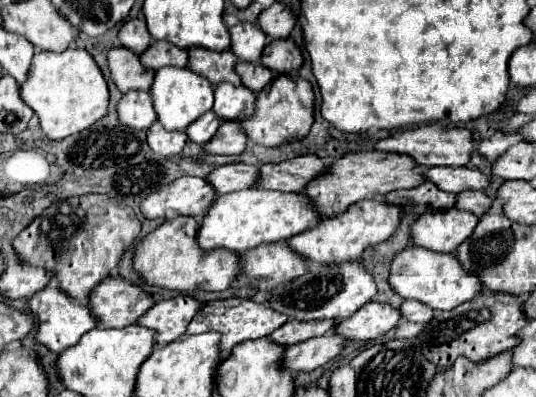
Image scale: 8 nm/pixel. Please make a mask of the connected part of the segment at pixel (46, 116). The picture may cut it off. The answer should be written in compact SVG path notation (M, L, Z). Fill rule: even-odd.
M71 47L65 53L37 51L29 79L21 85L21 99L39 115L41 129L49 139L65 139L89 129L107 115L109 87L99 65L85 49Z

